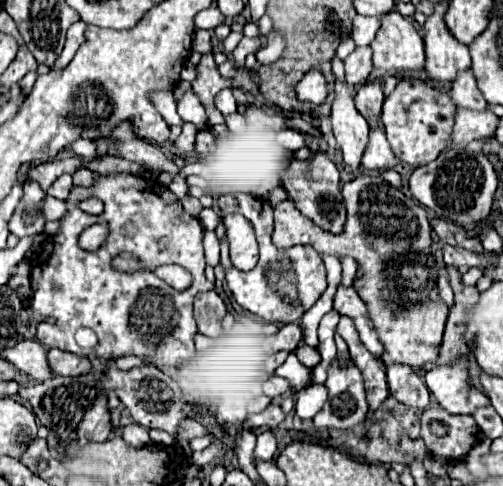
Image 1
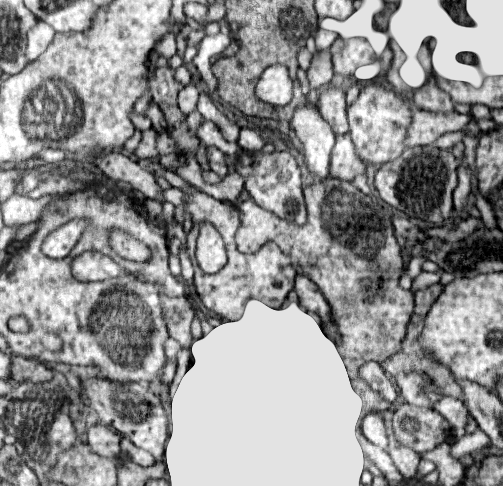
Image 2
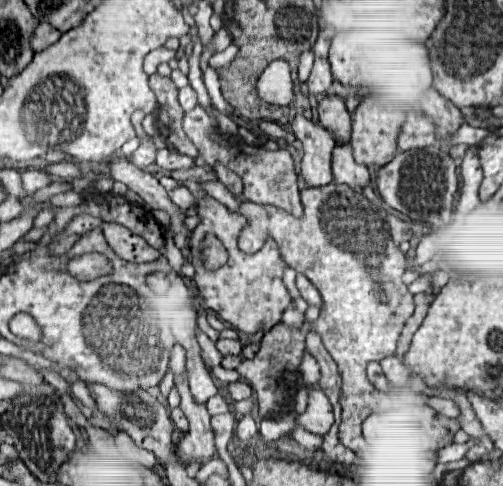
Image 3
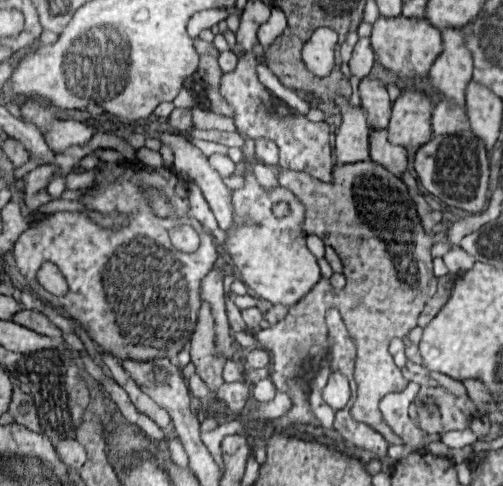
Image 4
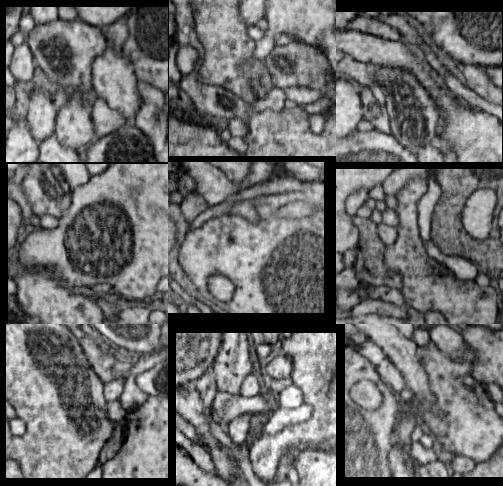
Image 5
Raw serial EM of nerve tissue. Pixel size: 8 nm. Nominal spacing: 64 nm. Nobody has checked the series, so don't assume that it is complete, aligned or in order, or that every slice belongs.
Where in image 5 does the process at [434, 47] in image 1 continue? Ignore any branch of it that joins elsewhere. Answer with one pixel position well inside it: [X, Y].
[114, 79]

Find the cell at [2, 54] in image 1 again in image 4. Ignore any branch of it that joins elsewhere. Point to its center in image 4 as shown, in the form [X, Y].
[0, 22]

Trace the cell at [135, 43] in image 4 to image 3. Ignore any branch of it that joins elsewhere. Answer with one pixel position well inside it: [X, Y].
[78, 97]

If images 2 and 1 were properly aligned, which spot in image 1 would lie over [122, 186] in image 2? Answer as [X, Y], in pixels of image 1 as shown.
[158, 182]

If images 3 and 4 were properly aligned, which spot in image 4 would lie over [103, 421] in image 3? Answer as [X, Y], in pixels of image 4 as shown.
[120, 377]

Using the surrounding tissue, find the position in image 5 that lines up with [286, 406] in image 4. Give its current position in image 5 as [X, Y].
[312, 413]

